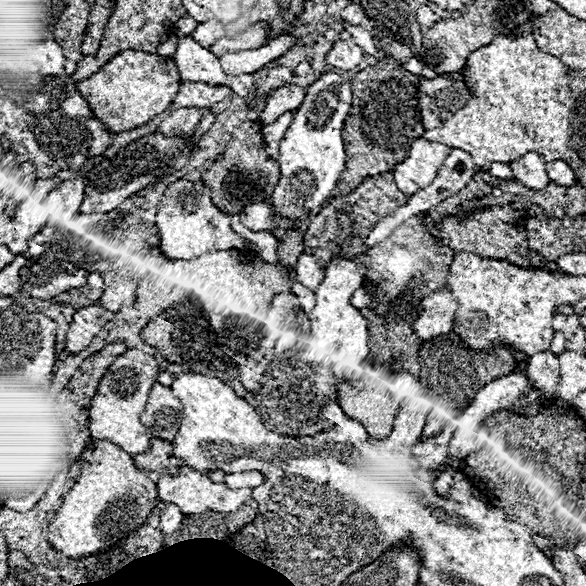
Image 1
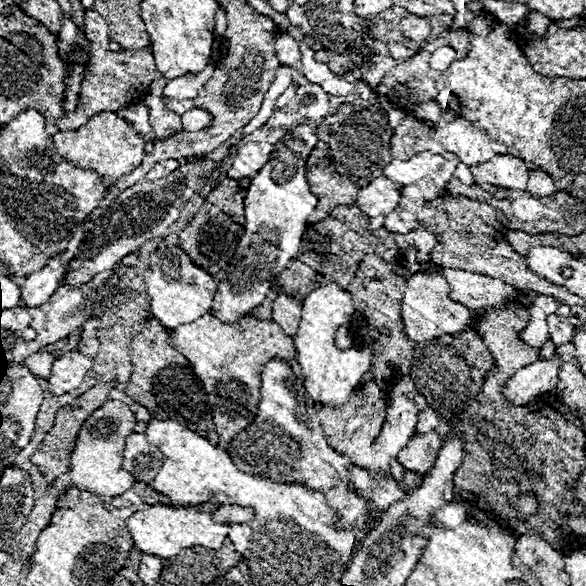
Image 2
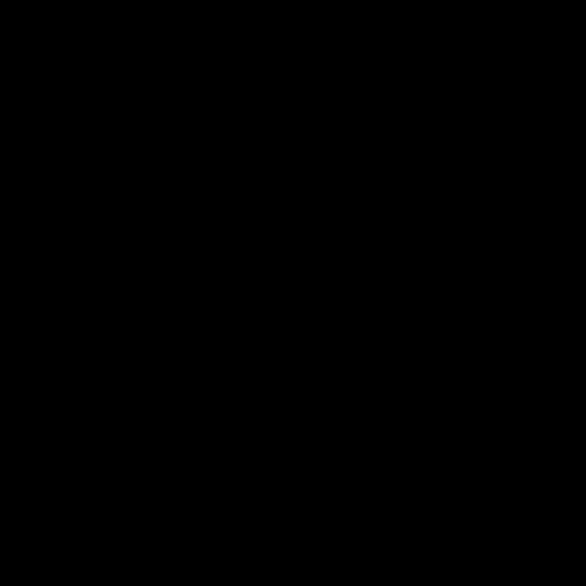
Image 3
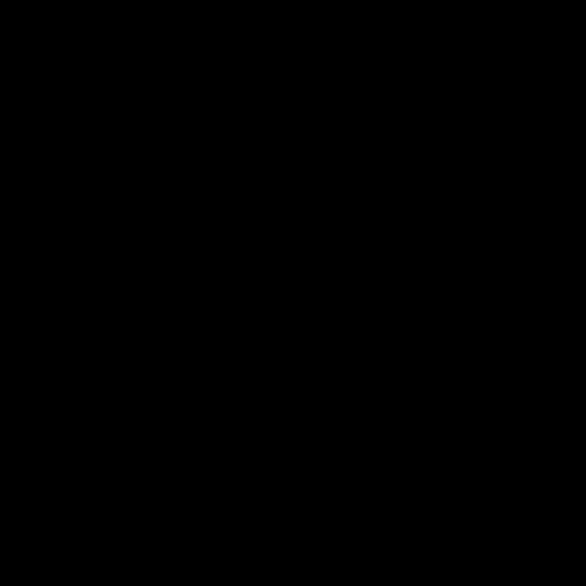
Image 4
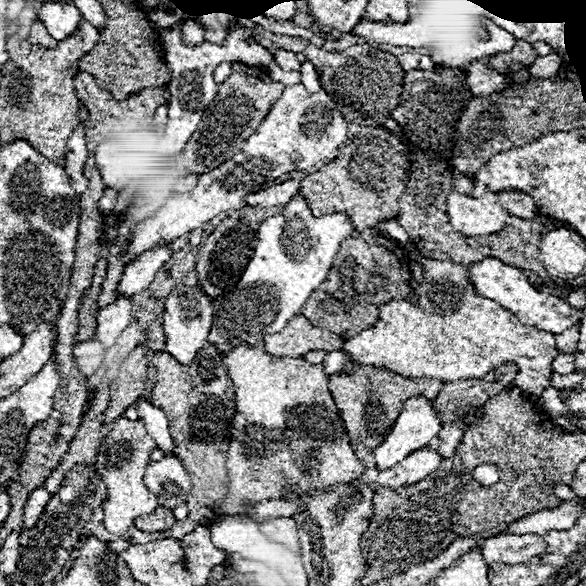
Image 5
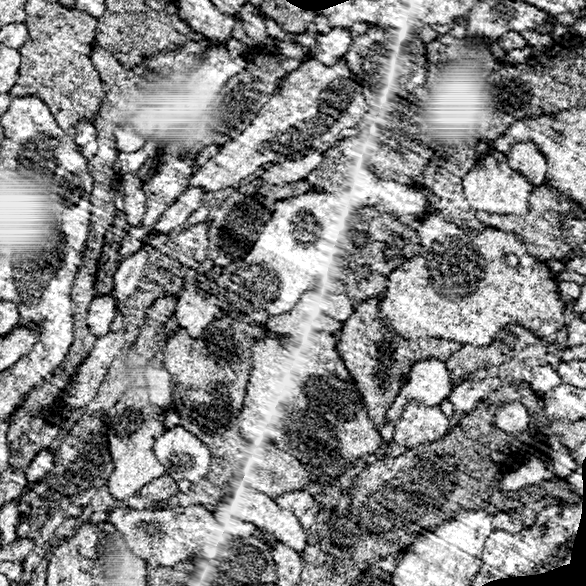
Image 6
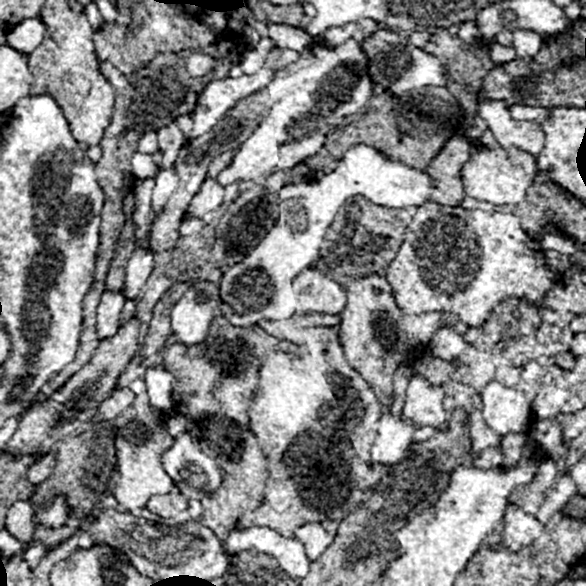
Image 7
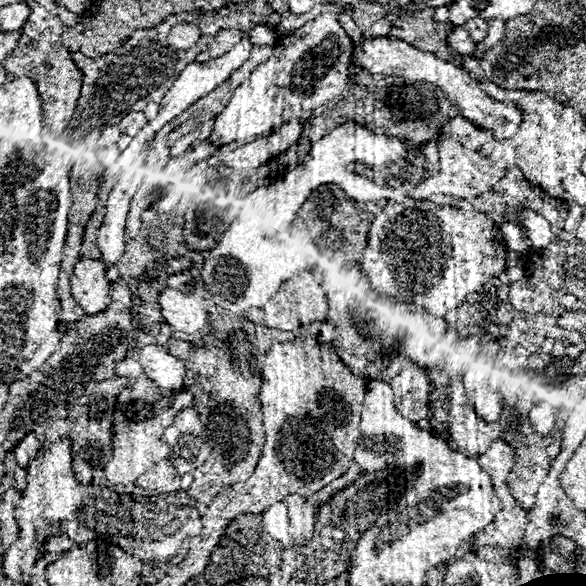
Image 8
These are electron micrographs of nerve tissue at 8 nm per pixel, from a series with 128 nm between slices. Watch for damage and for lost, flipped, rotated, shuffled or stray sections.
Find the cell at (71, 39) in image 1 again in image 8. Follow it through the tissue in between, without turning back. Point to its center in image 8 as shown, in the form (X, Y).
(39, 54)

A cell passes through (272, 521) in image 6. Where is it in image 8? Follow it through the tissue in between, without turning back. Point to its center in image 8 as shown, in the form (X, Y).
(275, 521)

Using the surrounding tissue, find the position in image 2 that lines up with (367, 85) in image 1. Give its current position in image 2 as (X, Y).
(332, 126)

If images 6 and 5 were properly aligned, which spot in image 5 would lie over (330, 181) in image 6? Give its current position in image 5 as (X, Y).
(318, 205)

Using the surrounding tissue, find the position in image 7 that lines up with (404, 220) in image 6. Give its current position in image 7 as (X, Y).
(394, 207)

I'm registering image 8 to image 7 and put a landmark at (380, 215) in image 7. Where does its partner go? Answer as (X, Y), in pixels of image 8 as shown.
(350, 208)

